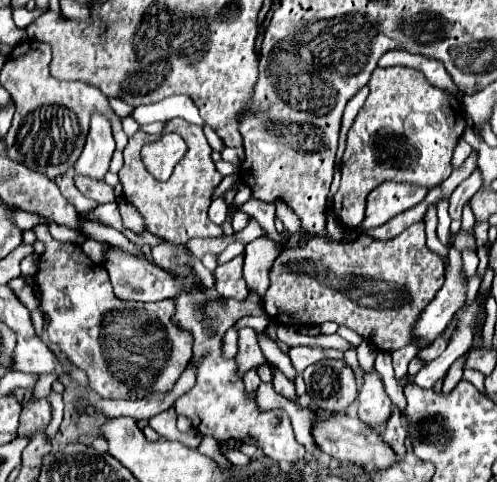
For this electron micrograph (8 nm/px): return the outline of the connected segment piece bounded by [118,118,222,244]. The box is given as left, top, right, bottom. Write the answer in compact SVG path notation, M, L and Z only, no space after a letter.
M174 118L166 124L164 132L176 132L184 138L184 142L188 144L186 156L176 164L172 176L166 182L156 180L144 168L144 162L140 158L142 146L148 142L148 138L156 138L156 136L150 136L146 132L138 130L128 140L128 146L124 148L124 166L118 172L120 184L124 186L126 200L142 214L142 218L146 222L146 228L152 234L156 234L156 236L160 236L168 242L184 244L190 238L216 238L216 236L222 236L222 226L214 224L208 218L208 208L212 204L214 184L220 184L222 174L216 170L216 164L212 160L212 148L208 146L202 128L198 128L194 124L188 124L186 120Z

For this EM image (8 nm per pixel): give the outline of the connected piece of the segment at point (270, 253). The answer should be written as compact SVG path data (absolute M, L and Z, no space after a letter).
M256 238L246 246L244 252L244 280L250 292L258 294L260 298L268 290L268 272L272 268L274 258L278 256L276 242L270 238Z

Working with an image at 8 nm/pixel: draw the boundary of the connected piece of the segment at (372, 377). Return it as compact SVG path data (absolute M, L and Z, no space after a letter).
M376 372L366 374L364 386L358 394L358 402L358 418L380 432L384 428L384 422L388 422L388 414L392 414L392 402L384 392L382 380Z

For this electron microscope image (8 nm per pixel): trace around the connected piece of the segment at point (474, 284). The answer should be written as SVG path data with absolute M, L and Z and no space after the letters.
M476 272L471 278L469 278L467 282L467 300L465 306L462 308L462 311L466 310L467 307L473 302L475 299L477 292L480 288L481 279L478 276L478 273Z

